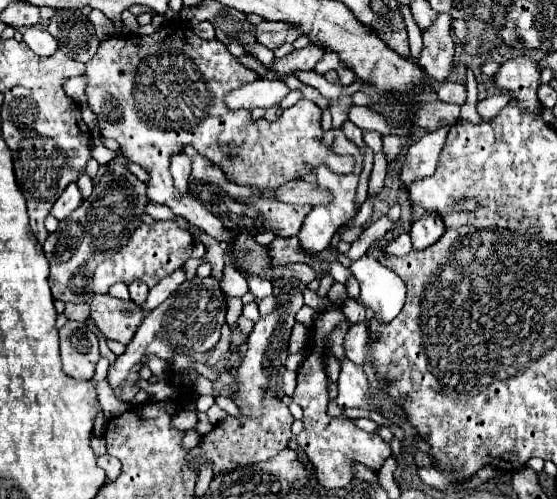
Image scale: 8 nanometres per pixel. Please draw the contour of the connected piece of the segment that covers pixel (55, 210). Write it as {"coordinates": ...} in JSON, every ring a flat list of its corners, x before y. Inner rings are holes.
{"coordinates":[[71,182,71,184,63,190,63,194,59,196,59,200,53,204,51,214,53,214,57,220,65,220,65,218,81,204,81,200,83,200,83,196,81,196,81,190,79,190,77,182]]}

